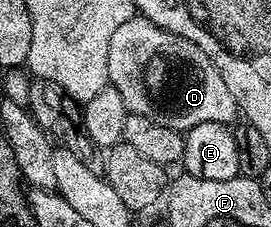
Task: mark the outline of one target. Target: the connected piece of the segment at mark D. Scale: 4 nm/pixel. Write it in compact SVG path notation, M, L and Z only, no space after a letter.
M141 17L124 21L124 25L120 25L120 29L116 29L112 36L112 42L108 45L108 77L109 86L114 87L120 97L124 97L129 114L143 115L183 133L205 123L230 125L240 115L232 93L228 93L228 85L224 85L224 77L220 77L216 65L196 44Z

